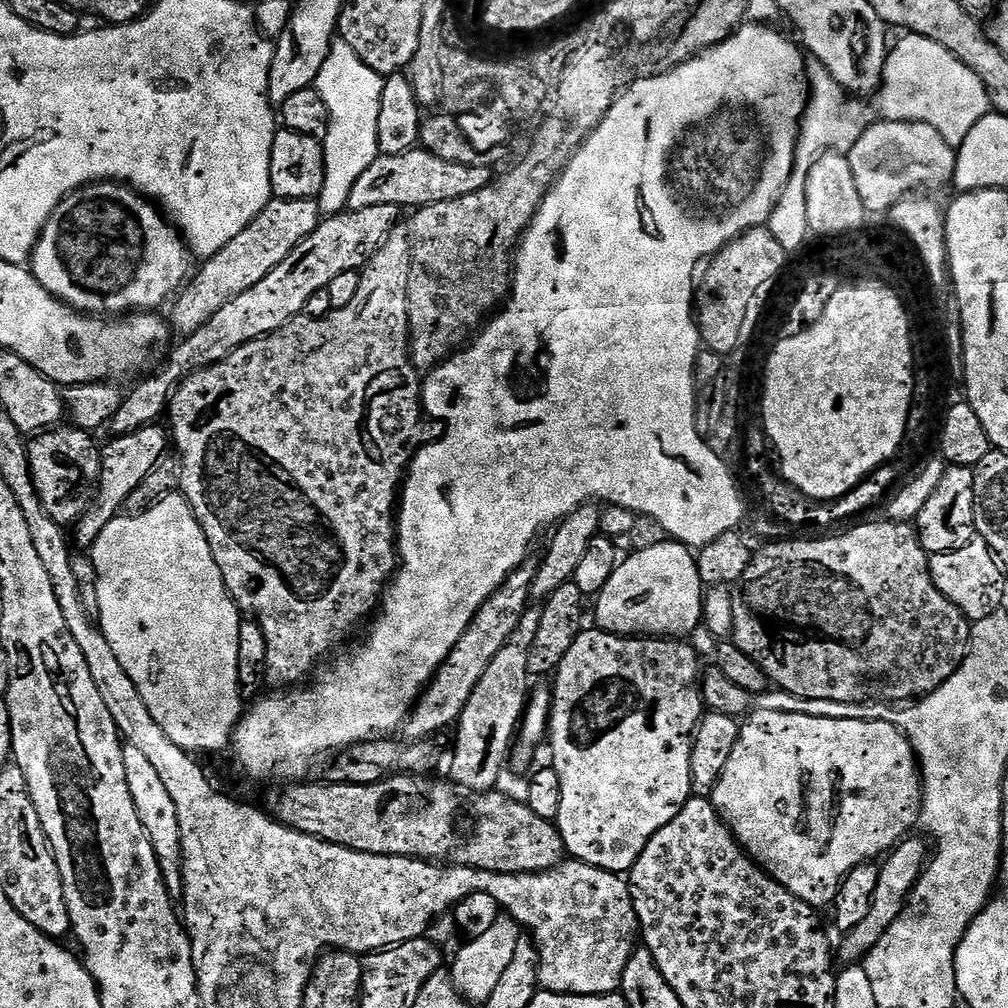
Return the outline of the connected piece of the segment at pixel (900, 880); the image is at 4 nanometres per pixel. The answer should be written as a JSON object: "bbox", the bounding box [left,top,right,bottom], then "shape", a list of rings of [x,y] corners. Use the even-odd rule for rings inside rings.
{"bbox":[838,835,930,965],"shape":[[[909,835],[899,841],[896,847],[883,857],[879,865],[878,887],[874,890],[874,898],[870,901],[866,922],[854,926],[854,930],[843,933],[841,940],[844,941],[838,944],[838,960],[841,965],[860,964],[864,957],[870,954],[870,950],[874,950],[878,938],[882,938],[882,934],[886,934],[886,930],[890,930],[890,926],[894,926],[897,918],[904,913],[904,905],[912,895],[913,886],[920,881],[920,873],[924,871],[930,856],[929,845],[928,848],[924,845],[925,837],[916,835]]]}

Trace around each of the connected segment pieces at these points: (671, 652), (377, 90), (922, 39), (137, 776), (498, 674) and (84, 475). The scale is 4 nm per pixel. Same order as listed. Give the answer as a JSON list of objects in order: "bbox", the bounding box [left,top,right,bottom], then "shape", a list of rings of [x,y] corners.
[{"bbox":[546,626,706,874],"shape":[[[592,626],[587,630],[581,631],[580,637],[574,642],[574,646],[570,646],[566,658],[562,658],[562,662],[556,667],[554,673],[554,681],[556,685],[551,685],[552,694],[552,718],[550,727],[546,737],[547,743],[552,743],[552,760],[550,766],[558,774],[558,782],[562,782],[562,806],[558,810],[555,818],[556,829],[560,831],[560,837],[564,843],[564,851],[571,859],[581,860],[590,866],[598,866],[607,872],[615,872],[617,874],[627,874],[638,862],[638,858],[642,854],[642,850],[646,850],[646,846],[650,842],[650,838],[654,838],[654,834],[658,834],[658,830],[662,830],[662,826],[666,826],[670,822],[674,822],[674,818],[678,818],[678,810],[682,810],[682,806],[686,806],[688,800],[693,799],[692,779],[690,778],[690,754],[692,753],[692,737],[696,734],[696,727],[700,724],[700,718],[704,715],[706,709],[704,706],[704,698],[701,692],[702,688],[702,660],[697,656],[691,644],[680,638],[629,638],[626,636],[616,636],[612,632],[601,632],[599,628]]]},{"bbox":[315,39,385,185],"shape":[[[342,39],[332,41],[332,49],[322,66],[315,82],[315,90],[326,102],[328,119],[334,140],[344,144],[348,151],[348,179],[352,185],[362,178],[366,170],[370,170],[370,162],[380,155],[378,146],[378,106],[382,102],[382,90],[385,77],[378,75],[350,46]]]},{"bbox":[875,36,991,146],"shape":[[[901,36],[904,37],[897,44],[895,41],[891,45],[884,75],[878,85],[875,100],[879,115],[898,121],[926,122],[926,126],[934,126],[946,142],[959,146],[966,134],[970,134],[970,130],[974,130],[981,118],[991,111],[989,95],[982,80],[974,70],[951,55],[946,46],[925,36]]]},{"bbox":[122,744,184,898],"shape":[[[130,744],[123,745],[124,757],[122,766],[126,766],[126,786],[130,786],[130,798],[134,798],[134,810],[138,810],[138,818],[154,846],[154,854],[160,863],[160,873],[164,875],[164,885],[173,898],[183,897],[184,894],[184,870],[182,867],[182,830],[178,830],[178,810],[171,800],[166,786],[162,783],[162,777],[154,770],[153,764],[137,749]]]},{"bbox":[451,607,540,792],"shape":[[[529,607],[517,629],[510,634],[508,644],[494,654],[494,662],[486,666],[486,674],[474,686],[474,694],[470,694],[470,702],[466,702],[466,710],[462,710],[458,723],[455,725],[456,745],[452,748],[452,776],[451,783],[461,790],[468,792],[490,792],[495,789],[499,774],[506,768],[510,760],[510,749],[517,739],[518,725],[524,718],[524,710],[530,699],[530,677],[528,675],[528,648],[534,646],[534,637],[538,635],[540,608]]]},{"bbox":[27,426,101,526],"shape":[[[75,426],[64,427],[33,435],[27,441],[28,462],[32,466],[36,493],[50,518],[61,526],[72,526],[84,515],[99,485],[101,445],[92,441],[91,431]]]}]

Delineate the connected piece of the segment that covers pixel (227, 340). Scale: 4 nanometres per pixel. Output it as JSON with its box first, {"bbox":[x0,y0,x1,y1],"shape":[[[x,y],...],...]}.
{"bbox":[110,206,402,436],"shape":[[[366,206],[366,210],[354,212],[343,210],[337,216],[321,219],[319,226],[286,258],[286,262],[278,262],[262,282],[250,286],[250,290],[242,290],[238,298],[230,298],[202,330],[183,337],[180,345],[172,352],[168,365],[161,372],[148,376],[133,392],[124,397],[122,406],[118,406],[118,414],[110,421],[111,431],[121,436],[144,428],[147,424],[157,423],[165,415],[168,401],[173,392],[179,388],[185,376],[193,372],[214,366],[222,362],[238,346],[246,346],[246,342],[262,338],[282,326],[286,326],[303,313],[306,302],[310,302],[318,290],[328,288],[338,274],[360,272],[374,258],[374,254],[386,242],[386,238],[401,223],[402,210],[398,206]]]}

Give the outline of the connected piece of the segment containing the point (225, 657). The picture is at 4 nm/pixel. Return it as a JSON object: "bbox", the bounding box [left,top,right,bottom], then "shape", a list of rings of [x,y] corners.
{"bbox":[90,494,242,754],"shape":[[[183,494],[164,496],[155,501],[151,507],[152,509],[141,520],[126,521],[124,528],[109,526],[106,530],[102,530],[102,534],[98,534],[98,538],[91,546],[90,555],[98,574],[98,598],[96,599],[98,623],[106,634],[106,642],[110,642],[118,662],[122,662],[122,670],[126,670],[126,674],[130,674],[130,682],[138,686],[138,694],[142,694],[142,702],[146,702],[154,722],[158,722],[158,726],[166,730],[166,738],[170,738],[170,742],[174,742],[174,746],[178,746],[182,751],[193,754],[220,752],[223,748],[225,751],[231,745],[232,733],[236,731],[236,725],[239,724],[242,715],[242,707],[240,708],[242,689],[238,678],[238,634],[242,613],[226,590],[222,570],[218,570],[218,562],[214,562],[210,542],[206,542],[206,534],[200,523],[196,521],[196,515],[188,505],[187,498]]]}

